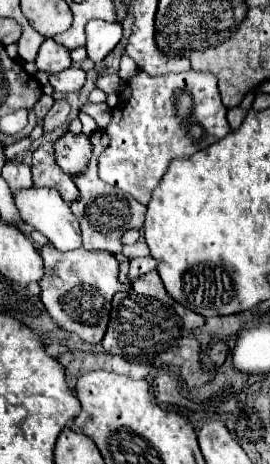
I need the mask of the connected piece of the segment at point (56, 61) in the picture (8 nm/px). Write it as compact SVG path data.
M47 38L37 54L35 64L39 72L47 72L51 76L67 70L71 66L71 58L69 58L69 52L63 50L63 46L59 46L53 38Z

